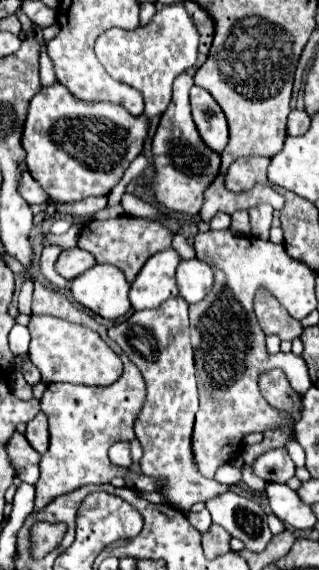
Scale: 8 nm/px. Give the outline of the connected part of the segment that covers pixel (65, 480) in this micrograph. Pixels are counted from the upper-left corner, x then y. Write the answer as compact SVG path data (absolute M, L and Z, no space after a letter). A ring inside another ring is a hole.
M120 352L118 356L124 364L124 372L110 386L86 386L63 382L47 385L46 392L40 402L42 402L42 412L46 412L48 424L50 424L50 448L42 456L42 462L40 462L40 480L36 484L36 502L34 502L36 512L46 508L46 504L50 504L56 496L74 492L80 486L108 484L116 476L128 478L128 474L130 474L128 468L114 466L108 460L108 448L118 440L134 440L136 438L134 420L140 414L140 408L144 406L146 386L144 386L144 380L142 380L138 368L128 360L128 356L124 356L124 352Z

